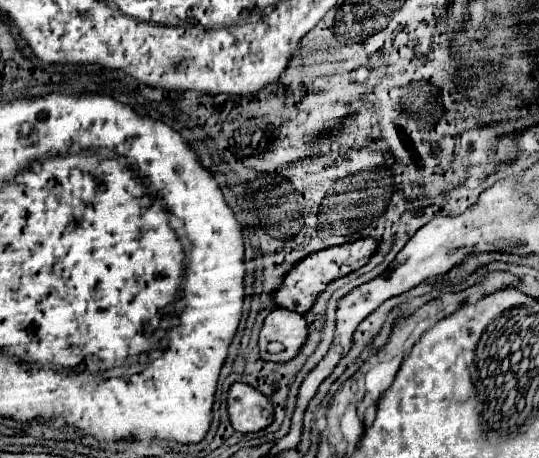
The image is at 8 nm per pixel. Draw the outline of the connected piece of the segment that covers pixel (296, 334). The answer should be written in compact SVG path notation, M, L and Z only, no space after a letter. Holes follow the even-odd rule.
M274 309L262 329L260 329L260 339L258 339L258 349L260 349L260 357L264 361L290 361L300 345L306 341L308 335L308 323L304 321L304 317L296 311L288 311L288 309ZM278 341L284 345L284 351L280 353L270 353L266 349L268 343Z

